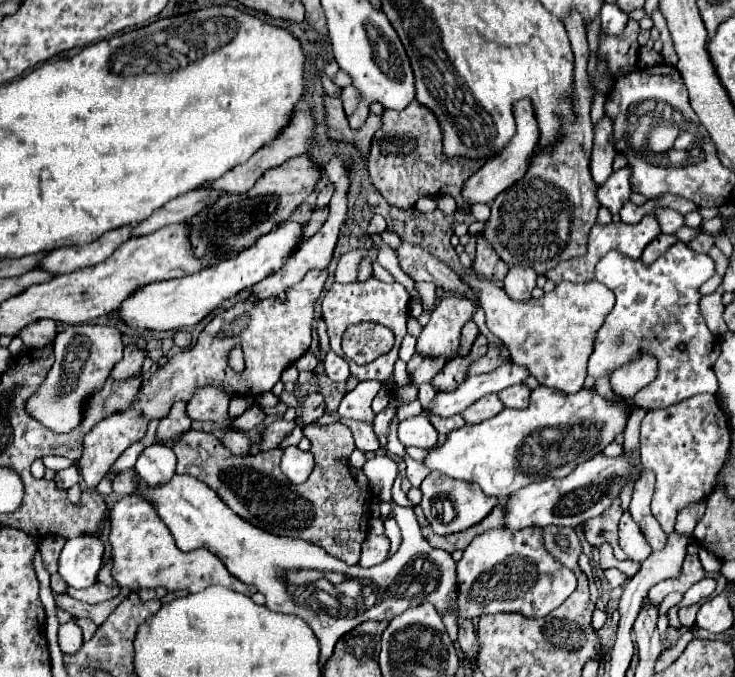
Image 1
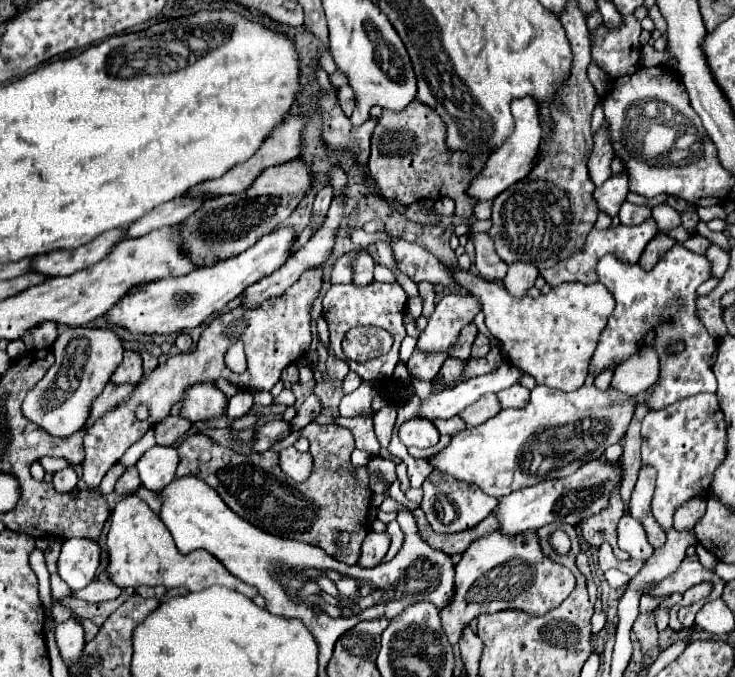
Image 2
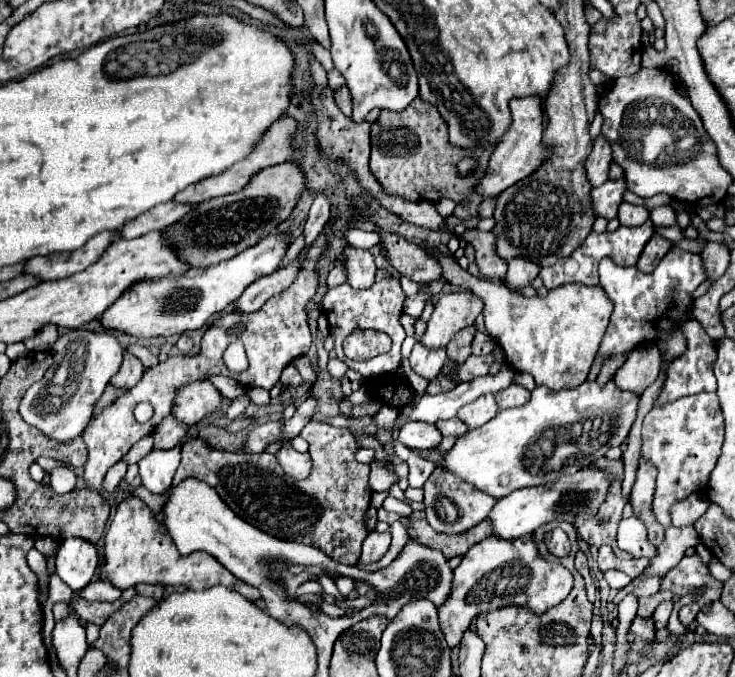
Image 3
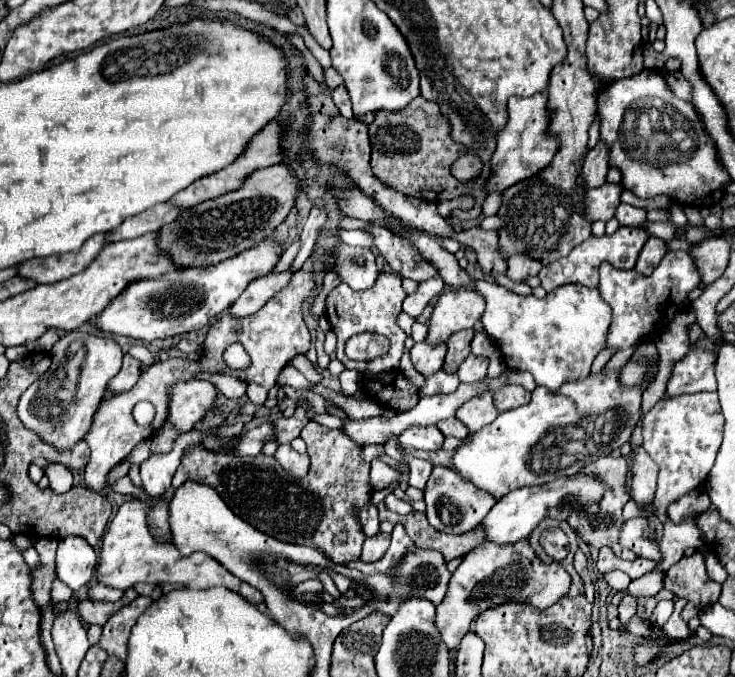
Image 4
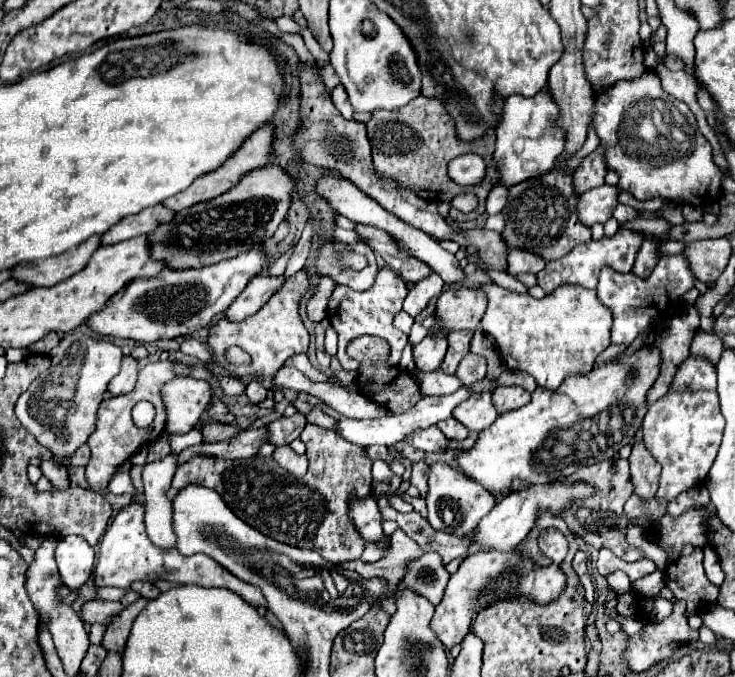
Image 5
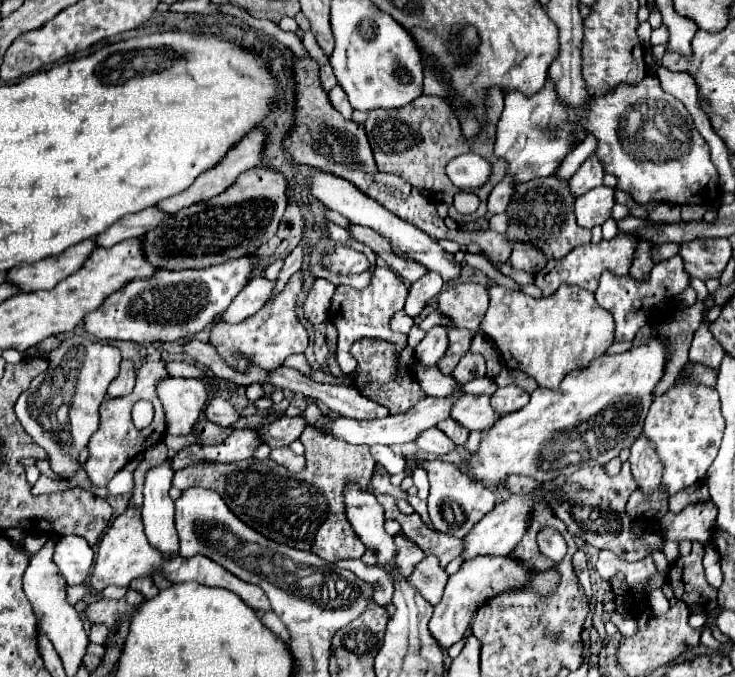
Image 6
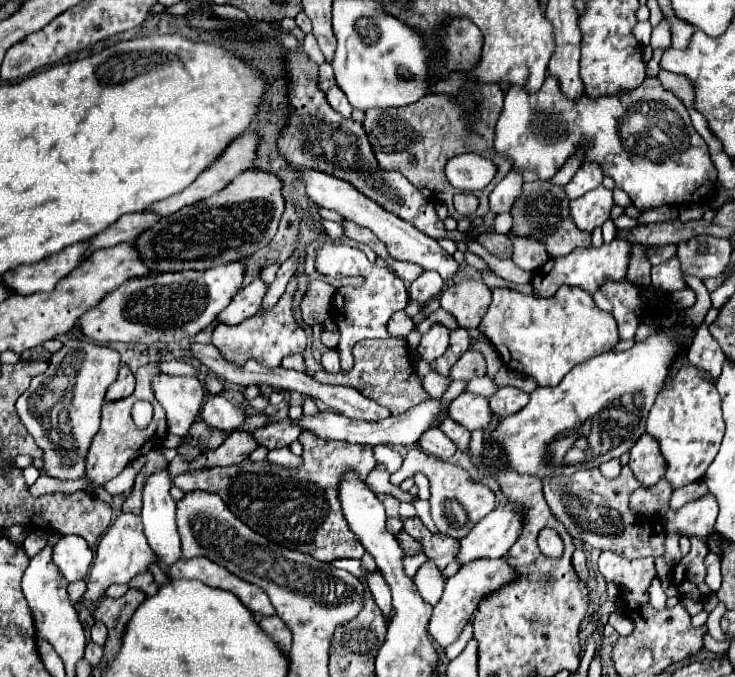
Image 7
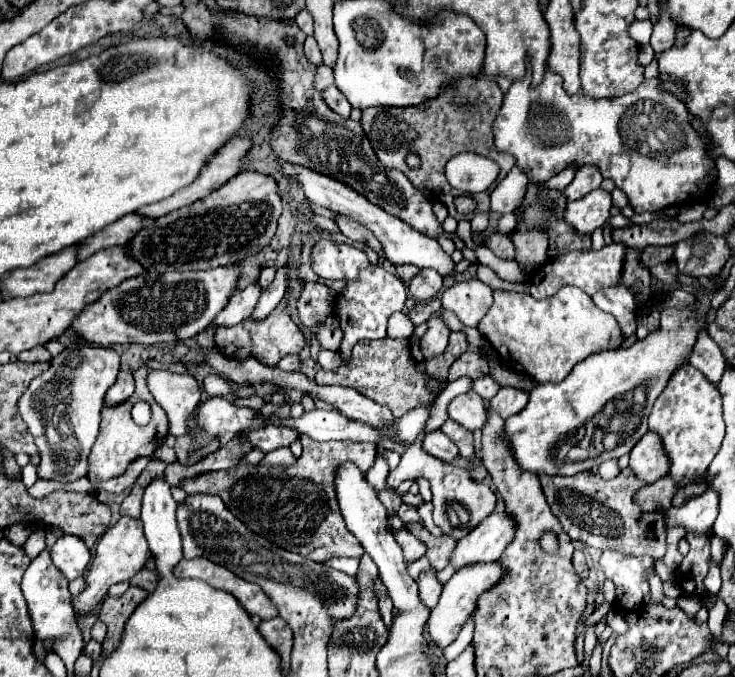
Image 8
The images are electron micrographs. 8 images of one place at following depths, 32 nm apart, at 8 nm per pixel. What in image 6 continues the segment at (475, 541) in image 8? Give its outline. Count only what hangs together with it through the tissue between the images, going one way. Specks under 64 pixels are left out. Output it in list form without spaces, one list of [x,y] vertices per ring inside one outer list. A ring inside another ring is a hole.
[[[510,496],[506,502],[498,504],[490,514],[486,514],[472,532],[462,540],[464,550],[460,554],[462,560],[470,560],[474,556],[506,556],[524,536],[524,528],[528,528],[528,516],[532,512],[532,496]]]

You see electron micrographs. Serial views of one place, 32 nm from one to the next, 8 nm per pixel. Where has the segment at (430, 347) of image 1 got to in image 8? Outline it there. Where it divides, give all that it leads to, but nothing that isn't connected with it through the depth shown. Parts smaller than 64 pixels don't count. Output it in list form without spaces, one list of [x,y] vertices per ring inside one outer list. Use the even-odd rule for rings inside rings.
[[[470,278],[456,282],[442,294],[442,306],[452,310],[468,327],[477,327],[478,322],[492,306],[494,290],[484,282]]]

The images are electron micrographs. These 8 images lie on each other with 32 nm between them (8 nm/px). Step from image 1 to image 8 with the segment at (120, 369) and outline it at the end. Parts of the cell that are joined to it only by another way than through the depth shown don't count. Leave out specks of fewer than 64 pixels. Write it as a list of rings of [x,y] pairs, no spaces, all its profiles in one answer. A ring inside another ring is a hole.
[[[120,372],[118,380],[114,386],[110,386],[110,390],[106,392],[106,402],[104,406],[118,406],[122,402],[126,402],[130,396],[134,394],[134,378],[132,372]]]

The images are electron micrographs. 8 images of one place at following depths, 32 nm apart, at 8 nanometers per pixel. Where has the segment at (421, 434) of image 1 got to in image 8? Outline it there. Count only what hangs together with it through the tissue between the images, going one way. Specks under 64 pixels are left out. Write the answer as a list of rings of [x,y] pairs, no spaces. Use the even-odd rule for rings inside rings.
[[[436,430],[436,432],[430,432],[426,438],[424,438],[424,450],[442,460],[442,462],[452,462],[456,456],[458,456],[458,446],[442,432],[442,430]]]

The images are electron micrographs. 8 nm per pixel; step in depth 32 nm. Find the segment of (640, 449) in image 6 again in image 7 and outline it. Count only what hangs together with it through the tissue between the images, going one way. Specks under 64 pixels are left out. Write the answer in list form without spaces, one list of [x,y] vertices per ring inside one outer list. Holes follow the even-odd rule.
[[[644,434],[630,450],[630,464],[634,476],[642,482],[642,486],[654,486],[664,478],[666,462],[660,456],[658,442],[652,440],[650,434]]]

